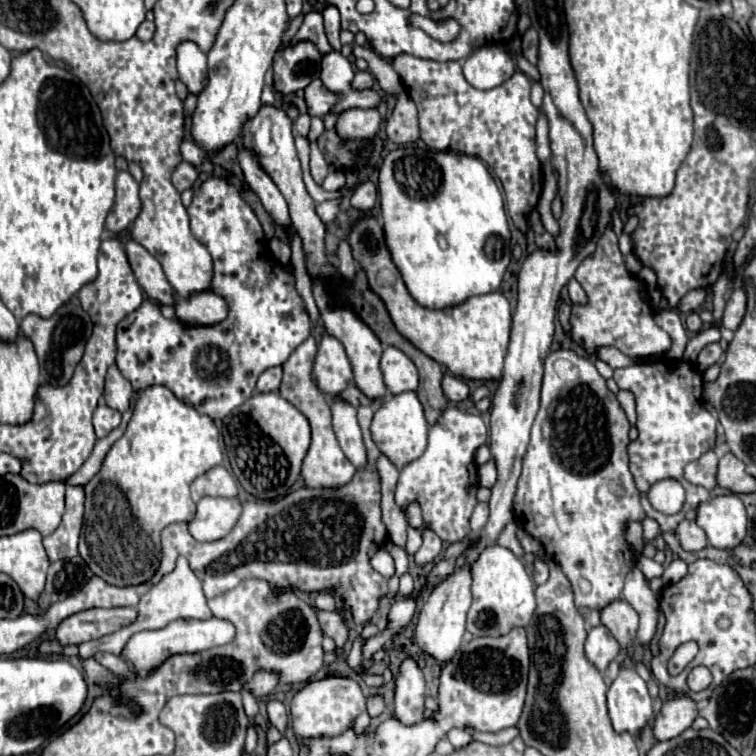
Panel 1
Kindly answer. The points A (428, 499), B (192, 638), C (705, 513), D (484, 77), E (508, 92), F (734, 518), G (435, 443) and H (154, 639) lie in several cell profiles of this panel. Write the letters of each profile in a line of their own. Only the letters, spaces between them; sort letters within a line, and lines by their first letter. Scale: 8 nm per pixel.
A G
B H
C F
D
E

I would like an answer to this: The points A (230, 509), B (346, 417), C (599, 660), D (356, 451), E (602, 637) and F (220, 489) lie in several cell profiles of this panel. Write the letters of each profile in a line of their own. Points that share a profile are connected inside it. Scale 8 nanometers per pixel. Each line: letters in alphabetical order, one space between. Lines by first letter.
A
B D
C E
F

